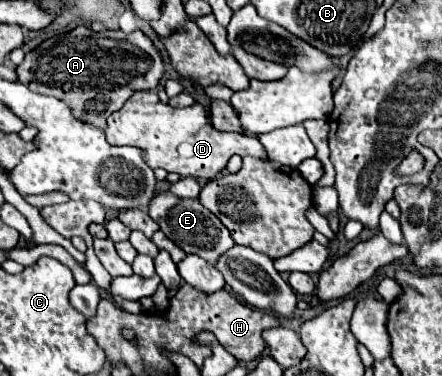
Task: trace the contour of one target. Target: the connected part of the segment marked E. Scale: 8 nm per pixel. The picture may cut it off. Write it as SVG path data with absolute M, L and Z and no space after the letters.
M160 193L150 203L150 217L160 225L160 229L166 233L170 241L174 241L184 253L192 253L202 257L204 261L216 265L220 255L224 255L228 249L234 247L234 239L230 231L216 219L198 199L180 199L176 195Z

